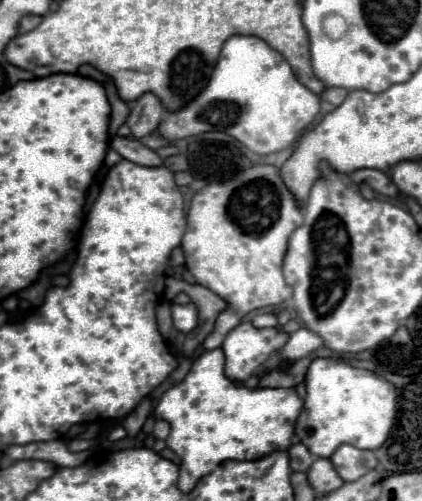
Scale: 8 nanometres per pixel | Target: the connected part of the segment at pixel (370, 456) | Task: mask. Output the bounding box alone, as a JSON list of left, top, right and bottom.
[330,445,378,481]

